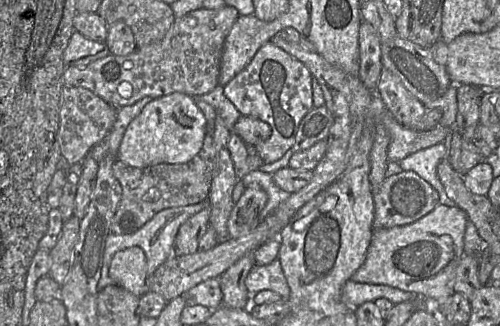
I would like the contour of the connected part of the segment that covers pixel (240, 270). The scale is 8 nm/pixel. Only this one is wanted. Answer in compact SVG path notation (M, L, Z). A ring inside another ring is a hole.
M249 252L219 278L223 295L222 306L232 309L249 309L251 295L246 288L245 280L255 264L253 252Z

